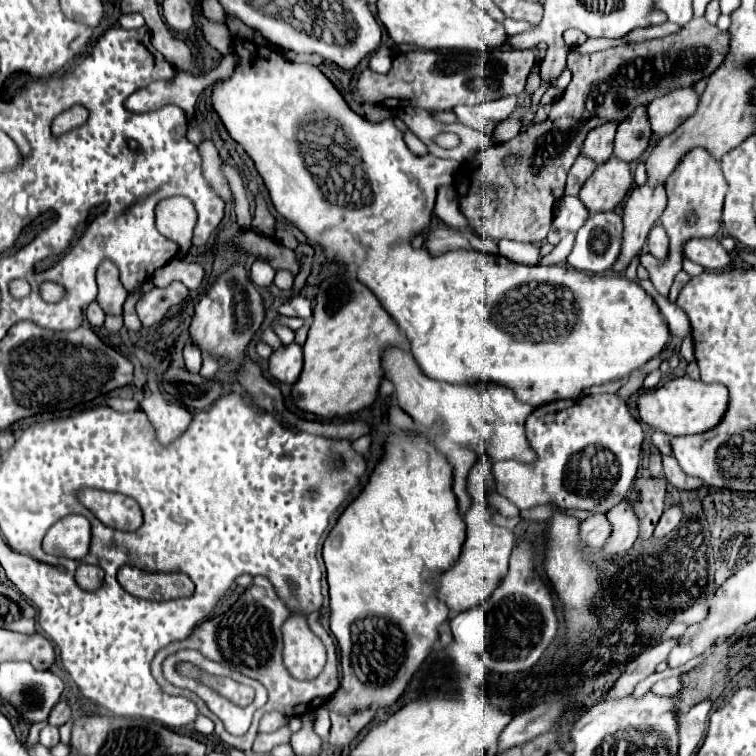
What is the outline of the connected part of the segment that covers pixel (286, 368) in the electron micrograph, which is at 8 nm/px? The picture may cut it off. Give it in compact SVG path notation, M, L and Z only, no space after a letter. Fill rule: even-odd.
M299 344L281 346L275 350L269 358L269 374L283 382L283 384L295 384L303 368L303 350Z

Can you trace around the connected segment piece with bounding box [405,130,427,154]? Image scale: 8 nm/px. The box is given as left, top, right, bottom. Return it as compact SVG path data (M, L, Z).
M405 132L405 144L415 152L415 154L425 154L427 152L427 146L413 134L413 132Z

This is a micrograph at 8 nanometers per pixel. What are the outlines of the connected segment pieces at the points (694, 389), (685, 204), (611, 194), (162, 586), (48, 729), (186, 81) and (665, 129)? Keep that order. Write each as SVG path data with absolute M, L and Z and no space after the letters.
M687 376L669 380L653 390L641 390L637 400L637 410L641 420L651 428L661 430L669 436L701 434L713 430L717 424L721 424L727 406L729 406L729 390L723 384L719 382L705 384L701 380L691 380Z
M695 148L681 160L681 164L675 168L673 176L669 176L667 184L667 208L661 214L661 224L669 236L669 254L665 260L657 260L651 254L641 254L641 264L647 268L651 282L655 284L657 292L667 296L669 288L673 284L673 278L677 272L681 272L683 266L683 246L691 238L713 238L721 226L721 210L723 210L723 198L727 192L727 182L723 178L721 166L717 160L709 160L709 152Z
M609 158L609 164L597 166L593 176L583 184L579 192L579 200L591 214L613 210L629 192L633 182L629 164L621 164L621 160Z
M131 566L121 568L119 584L129 594L147 600L175 600L191 596L195 590L195 584L185 574L147 574Z
M47 724L43 730L41 730L41 736L39 736L39 742L43 744L43 746L55 746L57 742L59 742L59 728L57 726L51 726L51 724Z
M227 54L221 60L219 68L215 68L207 74L193 76L193 74L183 72L183 70L177 70L175 78L159 80L159 82L153 82L153 84L145 86L139 92L141 98L129 98L127 108L133 110L133 112L151 112L151 110L157 110L165 104L175 104L181 110L185 110L185 114L189 118L193 118L193 108L195 108L195 102L197 102L199 94L207 86L215 84L217 80L229 78L231 72L235 70L235 66L237 66L237 58L233 54Z
M679 88L677 92L671 92L671 96L661 96L659 100L653 100L653 104L647 106L651 132L657 138L671 134L685 118L693 114L693 108L697 108L697 104L699 96L693 88Z

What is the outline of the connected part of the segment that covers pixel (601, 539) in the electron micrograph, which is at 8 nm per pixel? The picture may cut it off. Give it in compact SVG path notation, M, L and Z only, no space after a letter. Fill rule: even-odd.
M593 514L579 524L579 540L587 550L597 550L609 538L609 520L605 514Z

